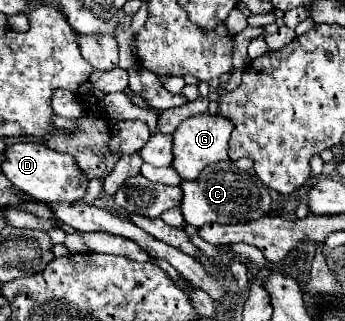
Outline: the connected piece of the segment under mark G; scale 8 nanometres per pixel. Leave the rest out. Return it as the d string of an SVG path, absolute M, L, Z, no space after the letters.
M200 114L200 116L190 116L186 118L174 132L174 162L172 168L180 174L182 180L192 180L200 174L200 170L212 162L228 160L226 148L228 140L232 134L234 126L228 118L218 116L218 114Z

